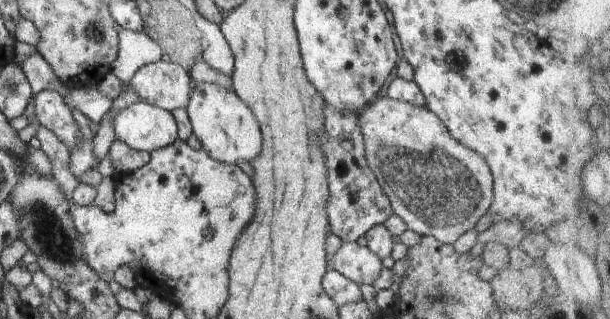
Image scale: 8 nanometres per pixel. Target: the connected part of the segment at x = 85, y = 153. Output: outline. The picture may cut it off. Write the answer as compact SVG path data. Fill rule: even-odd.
M73 110L72 114L78 126L80 126L82 140L78 140L78 146L74 148L68 166L71 167L71 174L74 174L75 178L80 178L81 174L88 174L88 171L92 168L97 169L99 163L93 153L93 143L91 141L93 135L89 127L90 119L82 114L80 110Z

